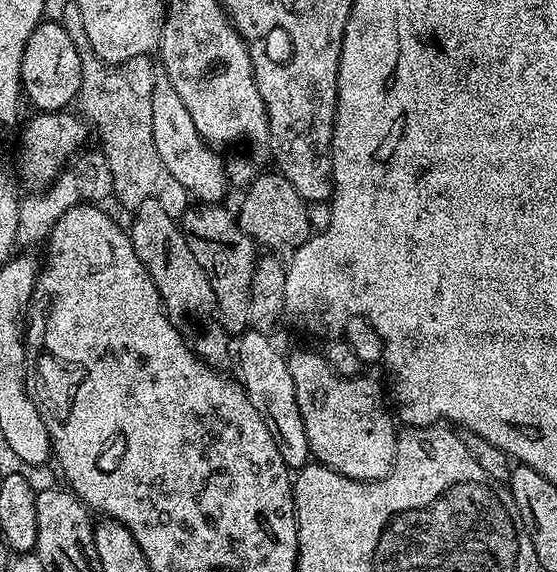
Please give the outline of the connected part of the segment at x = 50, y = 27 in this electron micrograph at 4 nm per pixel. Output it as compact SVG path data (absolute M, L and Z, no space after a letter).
M42 21L27 39L27 49L23 49L23 65L21 66L21 90L24 98L37 106L38 112L63 111L81 94L81 58L79 49L75 49L75 41L67 37L67 29L61 22Z

